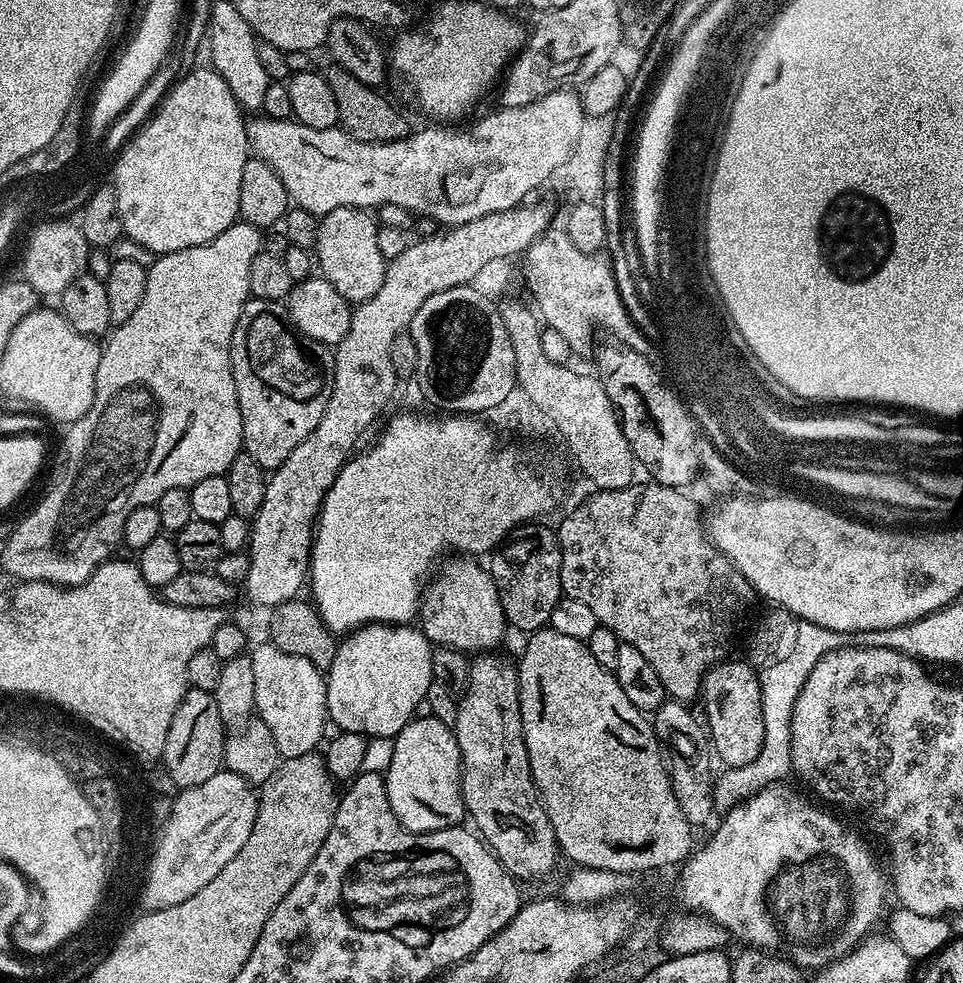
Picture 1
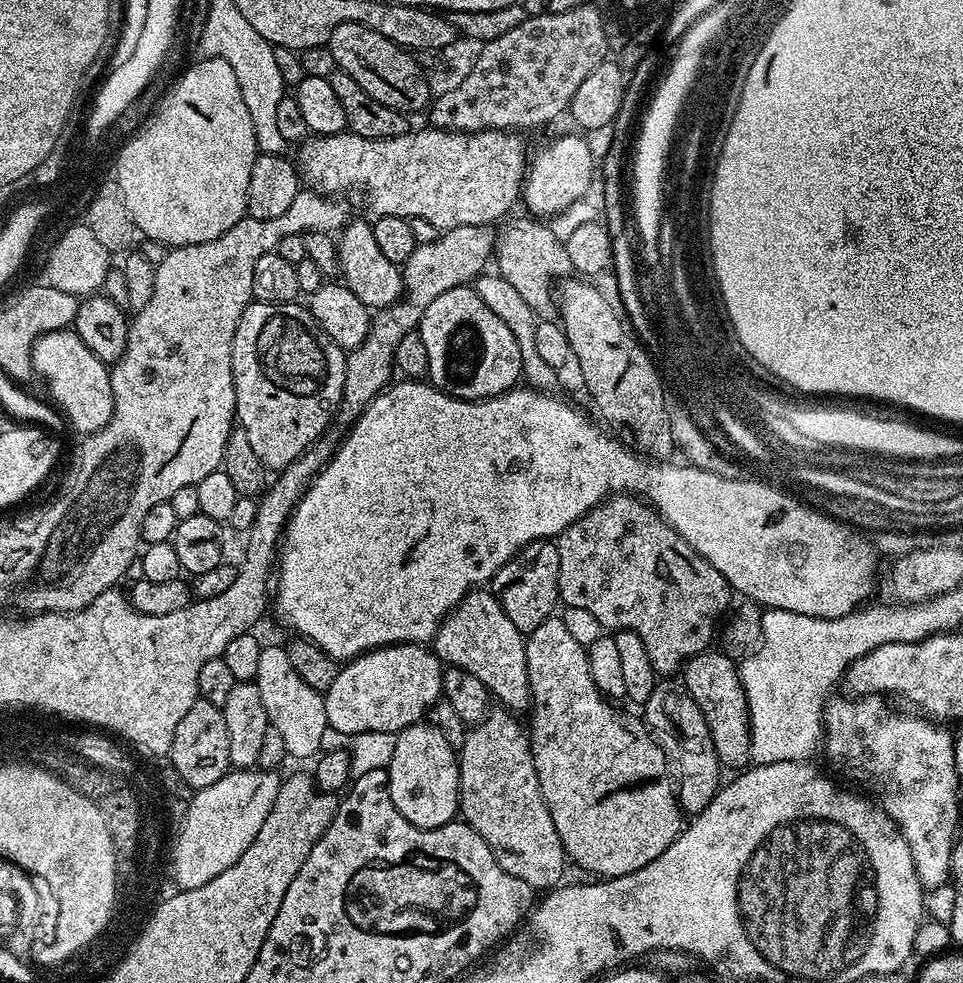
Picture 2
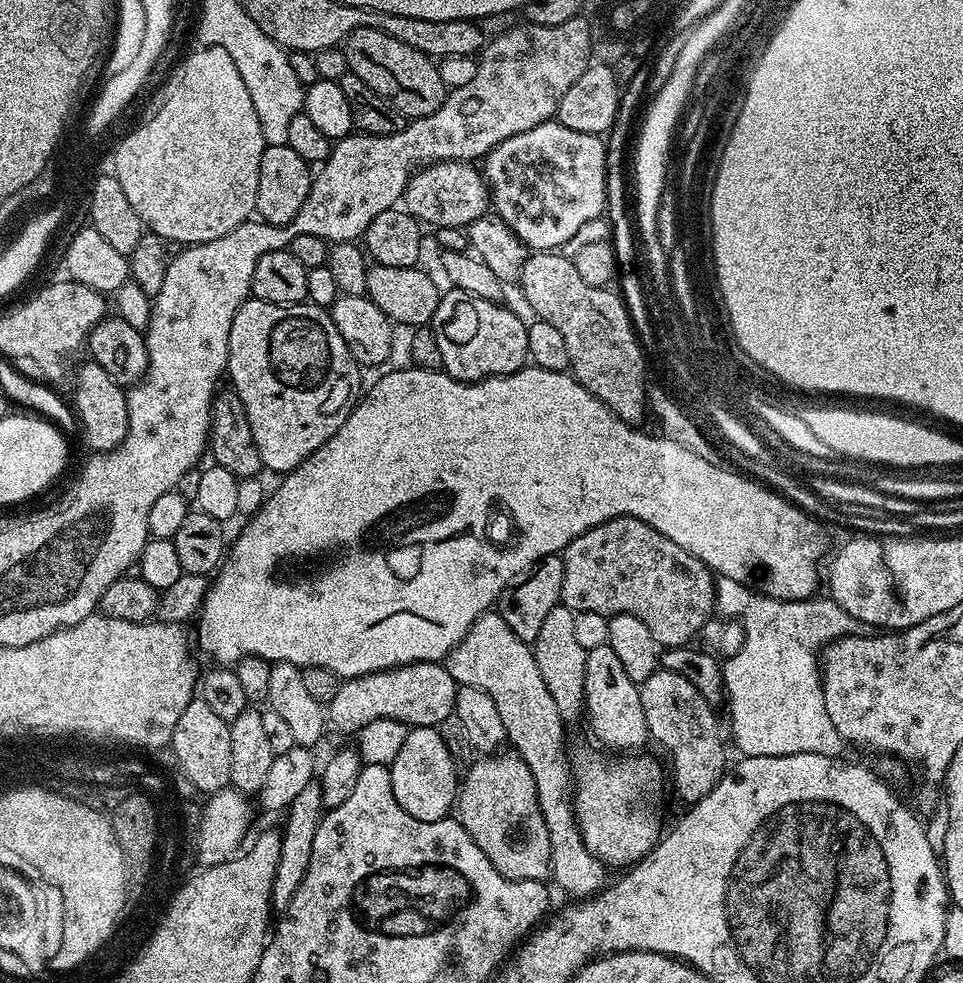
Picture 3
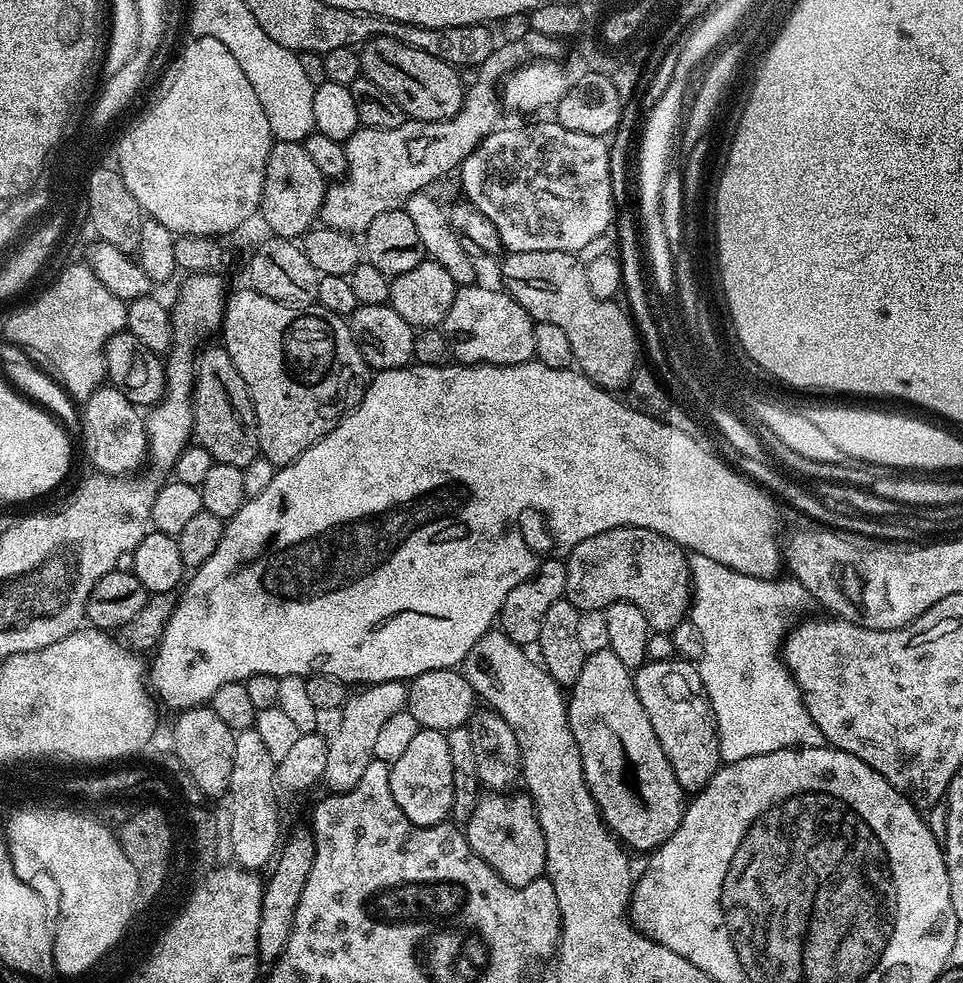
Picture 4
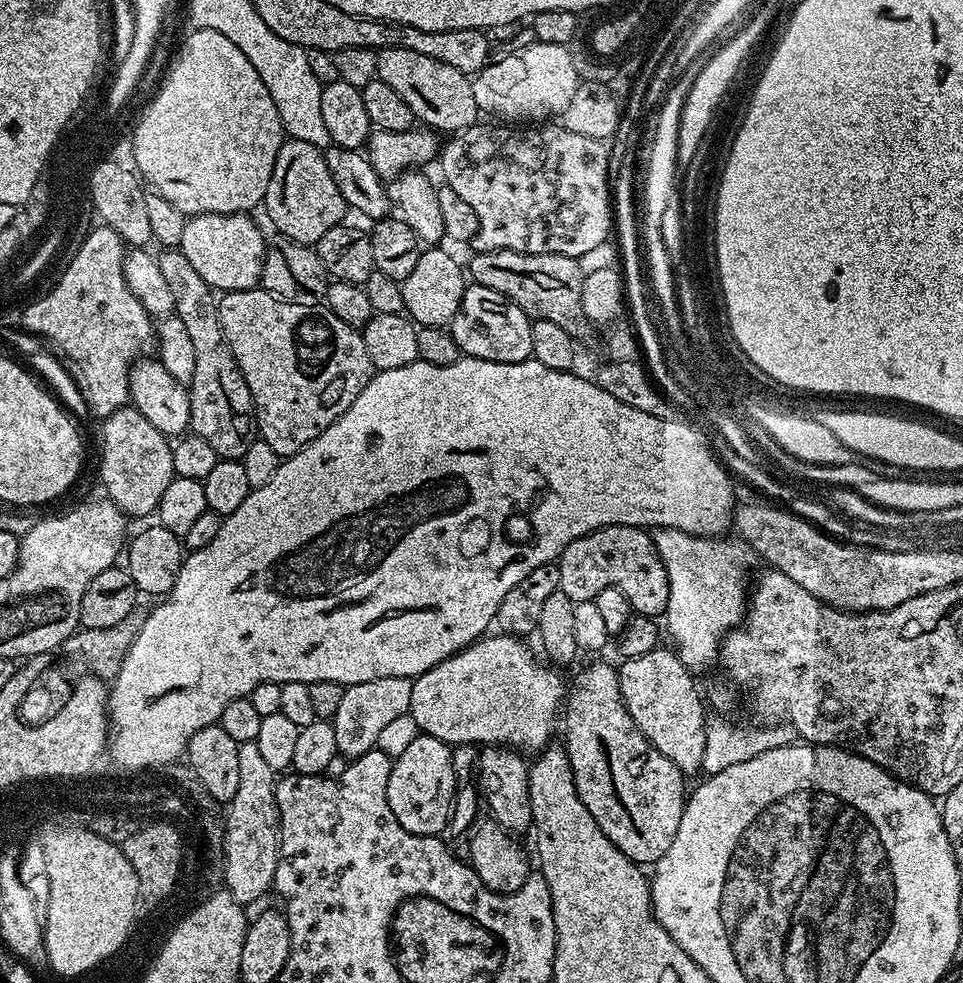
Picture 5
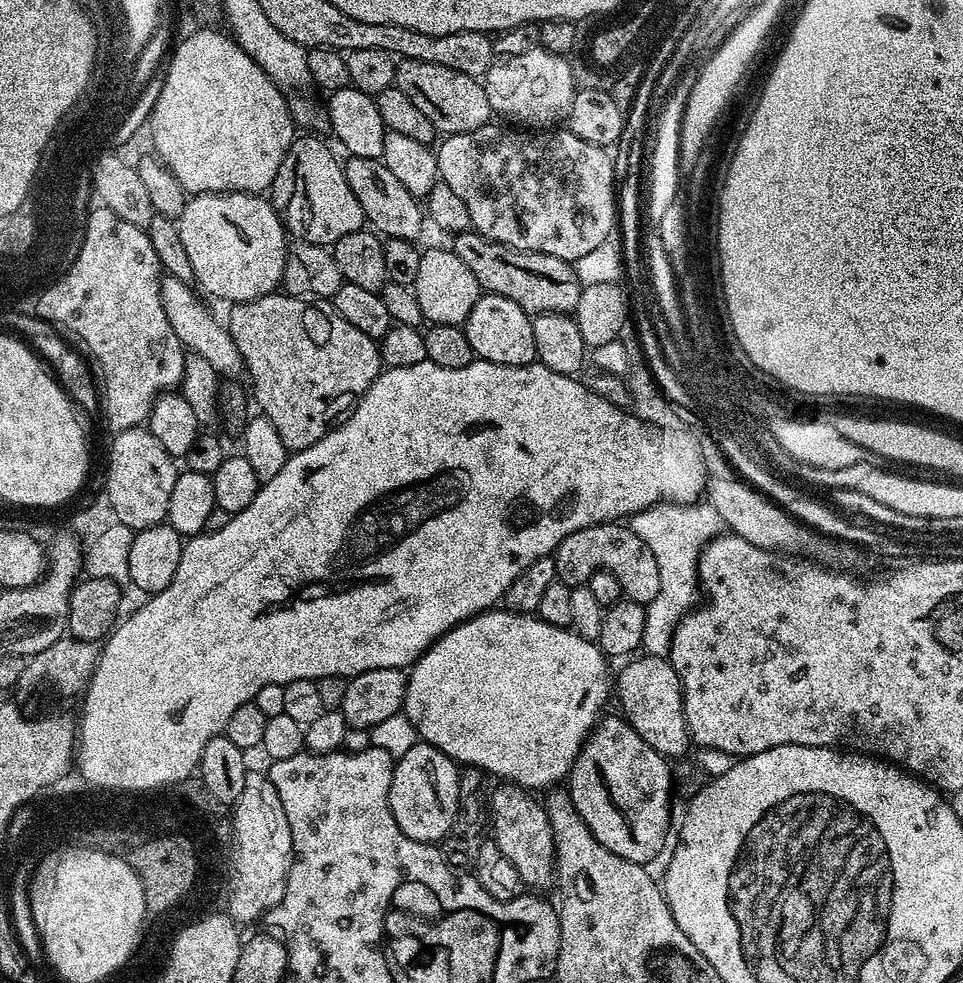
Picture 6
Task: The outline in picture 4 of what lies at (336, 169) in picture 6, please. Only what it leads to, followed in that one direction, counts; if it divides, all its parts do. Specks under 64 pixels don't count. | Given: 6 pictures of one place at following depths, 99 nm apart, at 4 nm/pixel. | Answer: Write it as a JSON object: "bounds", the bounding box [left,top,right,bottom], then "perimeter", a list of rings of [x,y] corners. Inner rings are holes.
{"bounds":[259,140,326,240],"perimeter":[[[276,140],[266,162],[264,189],[260,199],[259,215],[264,216],[264,224],[269,228],[267,231],[283,240],[302,237],[317,223],[325,187],[326,178],[322,170],[314,166],[310,154],[306,154],[303,143]]]}

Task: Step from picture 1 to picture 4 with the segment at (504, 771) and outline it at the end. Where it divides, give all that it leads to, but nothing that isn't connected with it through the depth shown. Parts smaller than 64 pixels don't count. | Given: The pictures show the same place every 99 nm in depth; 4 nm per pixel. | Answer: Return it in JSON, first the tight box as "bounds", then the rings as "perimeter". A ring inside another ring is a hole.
{"bounds":[466,791,548,888],"perimeter":[[[493,791],[484,795],[477,799],[466,821],[468,845],[474,854],[478,854],[482,862],[489,864],[505,882],[515,888],[541,879],[548,867],[546,842],[531,798],[527,794],[512,796],[516,794]]]}

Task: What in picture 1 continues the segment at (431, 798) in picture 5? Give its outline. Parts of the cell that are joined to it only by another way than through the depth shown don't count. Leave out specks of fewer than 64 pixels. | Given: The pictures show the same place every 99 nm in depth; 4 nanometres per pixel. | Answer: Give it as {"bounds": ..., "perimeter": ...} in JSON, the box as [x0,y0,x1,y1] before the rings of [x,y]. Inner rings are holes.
{"bounds":[383,714,466,832],"perimeter":[[[420,714],[413,718],[394,738],[394,754],[390,766],[383,773],[386,794],[390,798],[390,810],[398,822],[411,832],[437,832],[457,827],[460,819],[465,819],[466,809],[464,795],[460,793],[460,751],[455,731],[443,724],[438,717],[431,714]]]}

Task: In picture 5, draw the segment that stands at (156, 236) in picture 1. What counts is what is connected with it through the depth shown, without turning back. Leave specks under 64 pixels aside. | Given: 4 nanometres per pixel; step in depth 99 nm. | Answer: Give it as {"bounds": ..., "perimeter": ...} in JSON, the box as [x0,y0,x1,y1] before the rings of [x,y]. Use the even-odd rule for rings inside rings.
{"bounds":[132,28,286,217],"perimeter":[[[198,28],[189,33],[189,36],[181,42],[180,49],[178,47],[175,49],[167,71],[155,89],[156,97],[145,106],[144,113],[141,114],[140,121],[136,124],[136,133],[132,136],[132,156],[136,159],[135,171],[147,181],[151,191],[166,198],[166,202],[173,204],[176,209],[184,213],[185,217],[234,216],[251,213],[253,211],[251,208],[259,209],[264,203],[264,195],[270,186],[270,174],[274,174],[274,158],[286,139],[282,118],[278,114],[278,106],[274,106],[274,98],[270,98],[270,90],[266,90],[262,78],[258,78],[258,70],[250,66],[246,54],[242,54],[242,50],[234,46],[234,42],[229,42],[223,34],[218,34],[218,30]]]}

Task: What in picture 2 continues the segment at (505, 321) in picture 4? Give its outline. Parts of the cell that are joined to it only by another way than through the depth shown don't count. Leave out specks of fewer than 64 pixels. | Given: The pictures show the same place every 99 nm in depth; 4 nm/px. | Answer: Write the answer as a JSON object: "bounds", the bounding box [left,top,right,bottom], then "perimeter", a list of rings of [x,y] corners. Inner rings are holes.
{"bounds":[418,287,522,400],"perimeter":[[[471,287],[438,294],[420,319],[418,329],[426,345],[427,379],[433,388],[459,400],[489,400],[517,387],[522,380],[522,354],[510,326],[478,298]]]}

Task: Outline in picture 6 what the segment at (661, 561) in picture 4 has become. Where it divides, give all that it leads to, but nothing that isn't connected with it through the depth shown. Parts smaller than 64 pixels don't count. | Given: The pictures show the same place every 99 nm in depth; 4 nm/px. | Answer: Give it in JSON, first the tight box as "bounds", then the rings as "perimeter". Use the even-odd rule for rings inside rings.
{"bounds":[556,522,660,606],"perimeter":[[[620,522],[607,524],[591,524],[566,538],[556,547],[556,578],[559,583],[567,584],[569,588],[579,588],[587,585],[593,573],[602,571],[614,574],[618,578],[621,593],[627,599],[647,606],[656,599],[660,583],[658,582],[658,562],[654,562],[654,554],[650,554],[650,546],[634,534],[631,527]]]}

